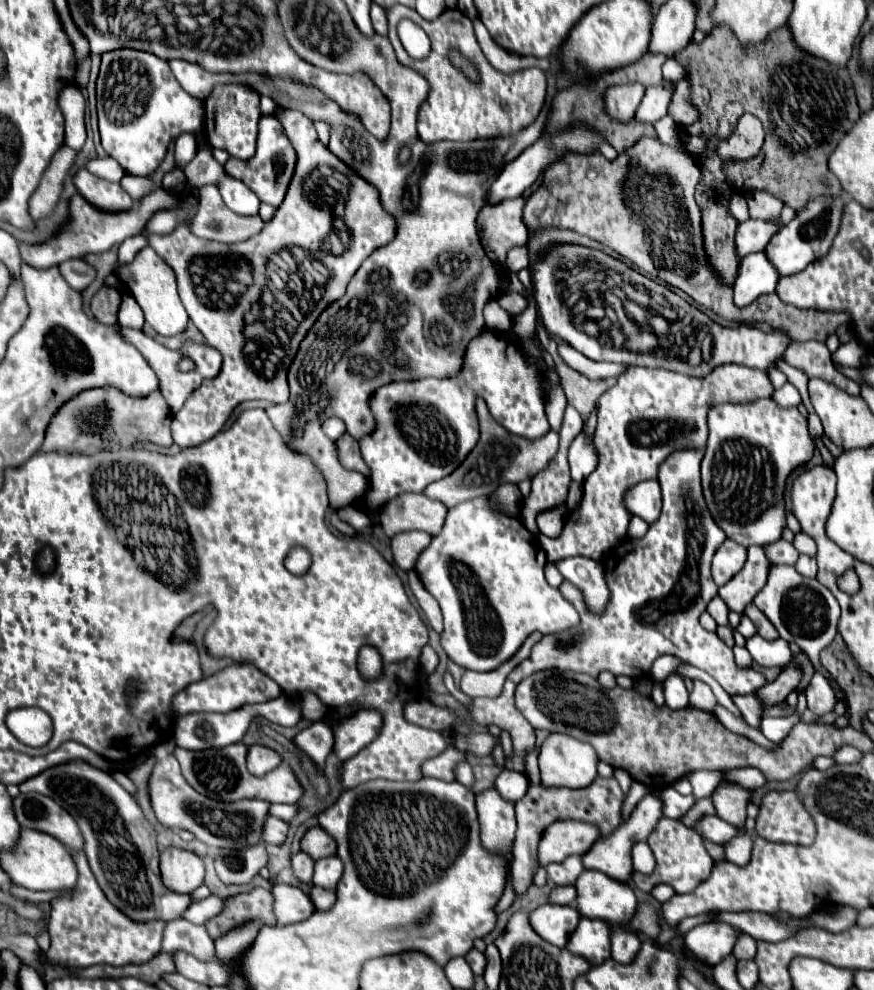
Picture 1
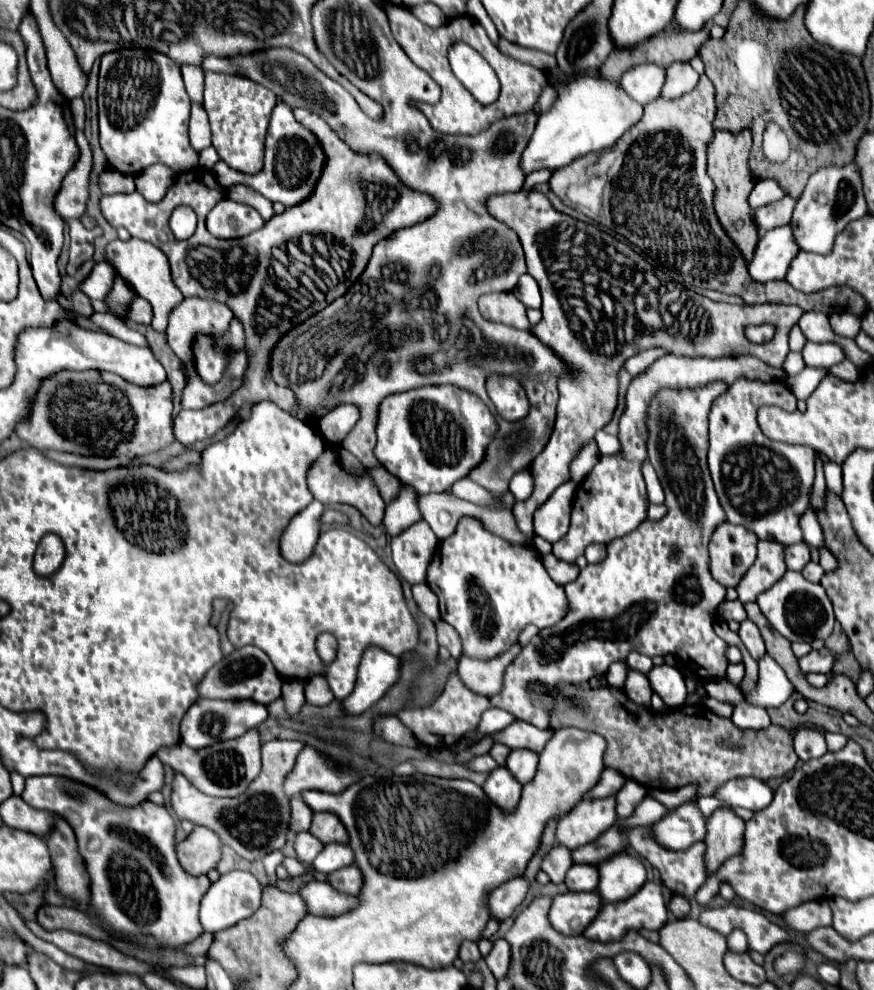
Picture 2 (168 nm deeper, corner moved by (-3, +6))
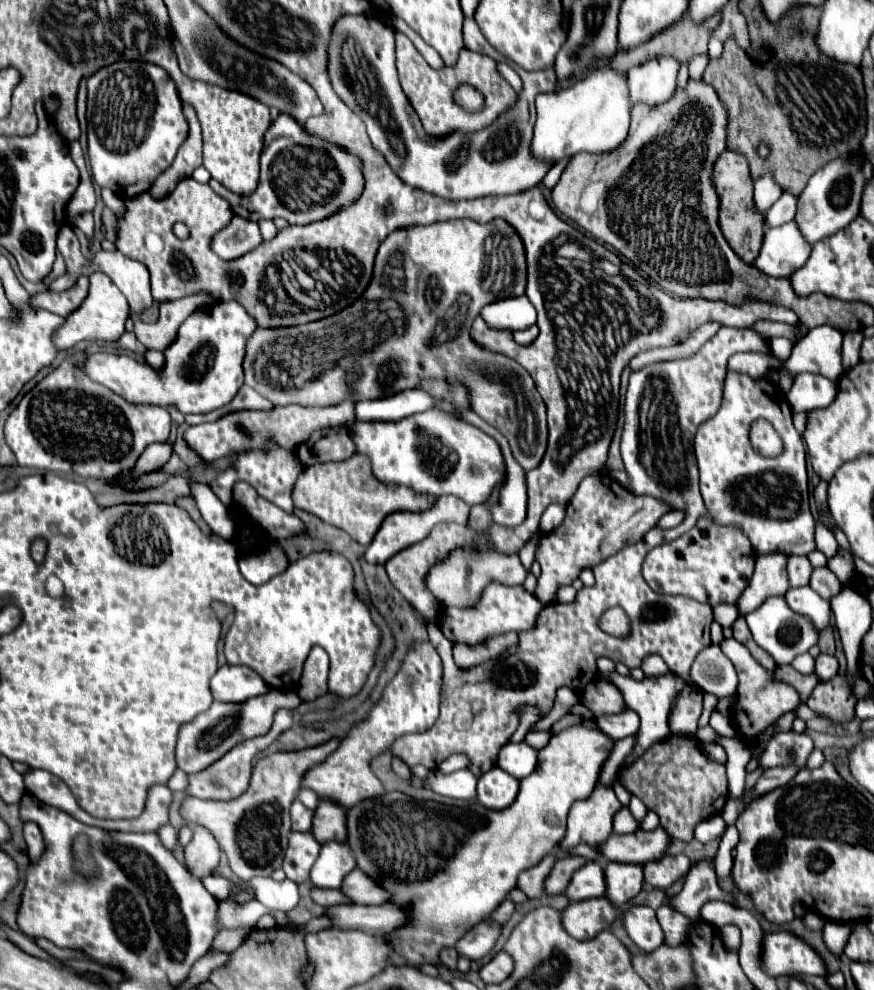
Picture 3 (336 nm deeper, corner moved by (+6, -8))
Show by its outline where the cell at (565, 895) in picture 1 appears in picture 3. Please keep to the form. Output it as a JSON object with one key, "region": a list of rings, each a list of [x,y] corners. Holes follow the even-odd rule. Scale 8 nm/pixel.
{"region":[[[589,861],[579,871],[575,871],[565,895],[571,901],[605,895],[605,873],[601,873],[601,865],[597,861]]]}

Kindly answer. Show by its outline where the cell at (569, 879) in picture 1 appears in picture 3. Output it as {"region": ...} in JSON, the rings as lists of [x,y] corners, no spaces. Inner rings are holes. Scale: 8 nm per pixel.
{"region":[[[549,853],[549,855],[545,855],[535,867],[531,867],[531,869],[519,873],[517,889],[521,889],[529,899],[541,897],[541,895],[545,893],[545,891],[543,891],[545,879],[547,879],[547,875],[549,875],[553,863],[555,863],[555,855]]]}

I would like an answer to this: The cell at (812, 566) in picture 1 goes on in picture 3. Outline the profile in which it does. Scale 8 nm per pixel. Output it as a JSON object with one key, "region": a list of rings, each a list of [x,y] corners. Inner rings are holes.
{"region":[[[799,587],[799,589],[789,589],[785,593],[787,605],[799,613],[799,615],[807,615],[811,619],[811,623],[815,623],[817,631],[823,631],[829,625],[831,619],[831,607],[829,601],[821,599],[811,587]]]}

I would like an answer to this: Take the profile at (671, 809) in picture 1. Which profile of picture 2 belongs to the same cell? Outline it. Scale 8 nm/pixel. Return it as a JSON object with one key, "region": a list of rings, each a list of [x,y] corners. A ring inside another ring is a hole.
{"region":[[[646,795],[642,799],[642,803],[636,807],[634,815],[630,819],[624,819],[622,823],[624,823],[626,829],[632,829],[636,825],[652,825],[652,823],[658,823],[662,817],[666,817],[668,811],[670,809],[666,809],[660,801],[656,801],[650,795]]]}

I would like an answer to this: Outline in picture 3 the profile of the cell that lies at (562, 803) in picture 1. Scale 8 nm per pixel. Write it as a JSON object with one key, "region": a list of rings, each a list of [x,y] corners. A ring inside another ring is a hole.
{"region":[[[491,921],[477,923],[475,927],[471,927],[471,931],[467,931],[467,935],[463,935],[463,939],[459,939],[459,943],[455,943],[457,955],[467,957],[471,961],[485,957],[495,945],[499,933],[501,933],[501,927]]]}

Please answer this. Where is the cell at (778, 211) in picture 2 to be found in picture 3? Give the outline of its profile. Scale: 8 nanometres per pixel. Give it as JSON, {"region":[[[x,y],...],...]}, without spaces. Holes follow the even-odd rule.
{"region":[[[783,193],[775,201],[775,205],[765,213],[767,227],[779,227],[779,225],[791,221],[795,217],[795,211],[797,211],[797,197],[791,193]]]}

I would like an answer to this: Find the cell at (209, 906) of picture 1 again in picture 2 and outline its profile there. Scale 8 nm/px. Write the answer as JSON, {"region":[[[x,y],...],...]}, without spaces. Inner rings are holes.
{"region":[[[230,871],[220,875],[218,881],[214,881],[208,889],[208,893],[202,897],[200,905],[200,923],[204,925],[204,931],[216,933],[226,927],[236,925],[240,919],[250,917],[260,907],[260,895],[262,885],[256,881],[256,877],[248,871]]]}

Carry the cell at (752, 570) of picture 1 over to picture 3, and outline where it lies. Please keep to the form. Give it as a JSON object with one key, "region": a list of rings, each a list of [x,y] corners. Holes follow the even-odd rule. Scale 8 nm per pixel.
{"region":[[[759,555],[753,579],[743,591],[737,609],[741,615],[755,611],[767,597],[785,595],[789,589],[787,555]]]}

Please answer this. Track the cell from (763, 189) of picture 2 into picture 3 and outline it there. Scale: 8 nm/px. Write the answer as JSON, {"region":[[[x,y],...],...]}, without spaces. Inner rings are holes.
{"region":[[[763,173],[755,179],[755,207],[759,211],[767,211],[779,197],[783,189],[775,183],[773,173]]]}

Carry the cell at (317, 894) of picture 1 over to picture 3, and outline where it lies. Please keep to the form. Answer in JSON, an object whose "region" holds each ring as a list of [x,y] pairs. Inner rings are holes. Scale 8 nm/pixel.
{"region":[[[353,869],[343,879],[341,891],[353,903],[361,903],[361,905],[381,905],[381,903],[389,901],[389,893],[383,891],[383,887],[379,887],[373,879],[367,879],[367,875],[363,875],[363,871],[359,871],[359,869]]]}

